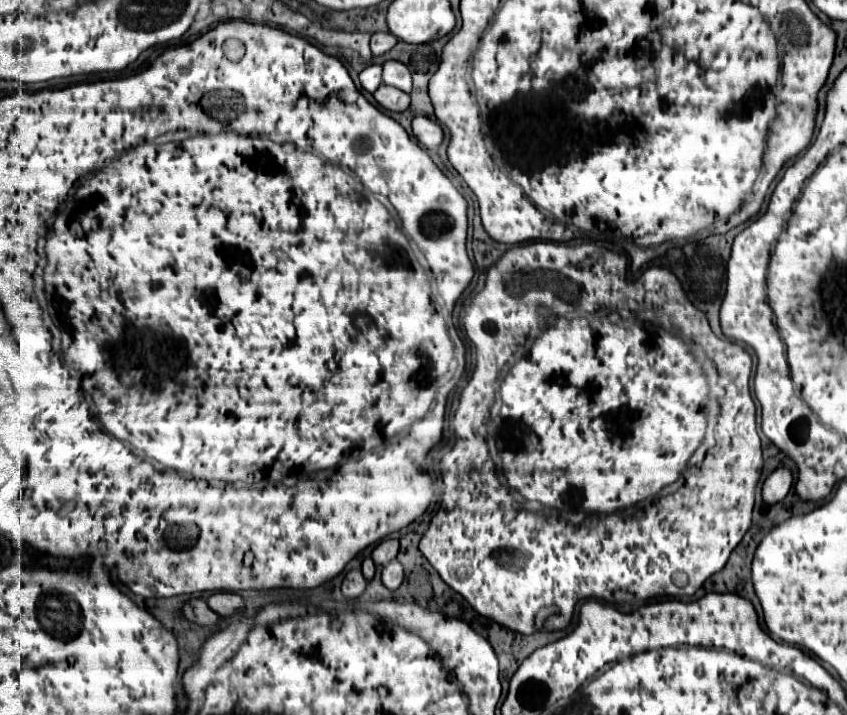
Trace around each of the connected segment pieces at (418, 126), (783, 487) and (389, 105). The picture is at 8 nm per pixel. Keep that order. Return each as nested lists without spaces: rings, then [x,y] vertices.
[[[415,117],[413,119],[413,137],[425,149],[437,149],[443,141],[443,131],[439,123],[431,121],[429,117]]]
[[[780,466],[775,469],[763,483],[763,501],[767,505],[773,505],[773,503],[779,503],[785,495],[791,490],[793,485],[793,477],[791,477],[791,471],[784,466]]]
[[[381,85],[373,93],[373,97],[387,111],[405,111],[409,107],[409,95],[403,93],[401,89],[395,89],[395,87],[389,87],[389,85]]]

